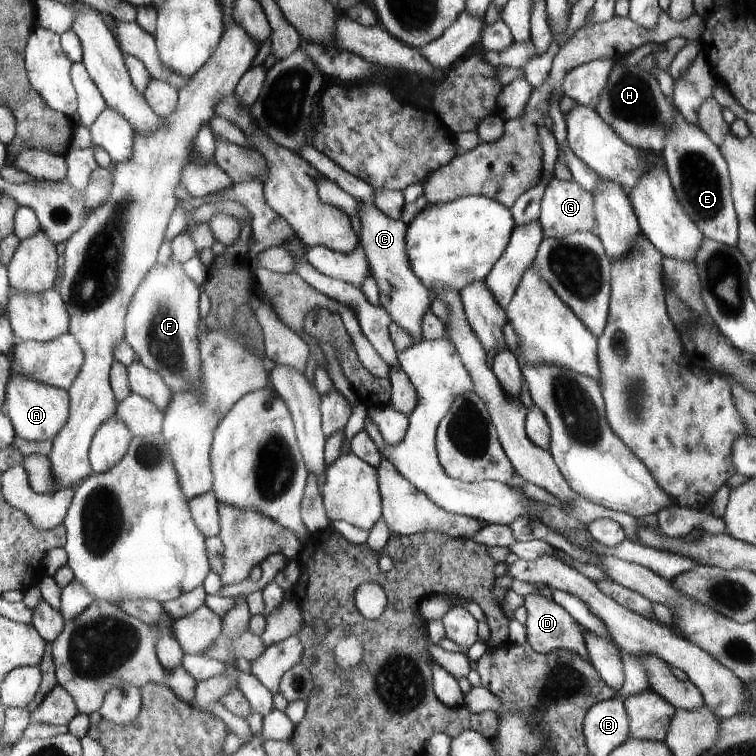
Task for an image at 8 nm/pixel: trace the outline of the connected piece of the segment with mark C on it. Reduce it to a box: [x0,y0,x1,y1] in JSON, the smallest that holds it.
[357,203,432,344]

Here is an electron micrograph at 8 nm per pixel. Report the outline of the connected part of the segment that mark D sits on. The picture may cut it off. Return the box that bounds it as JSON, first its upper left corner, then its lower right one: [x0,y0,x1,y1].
[523,593,589,660]

